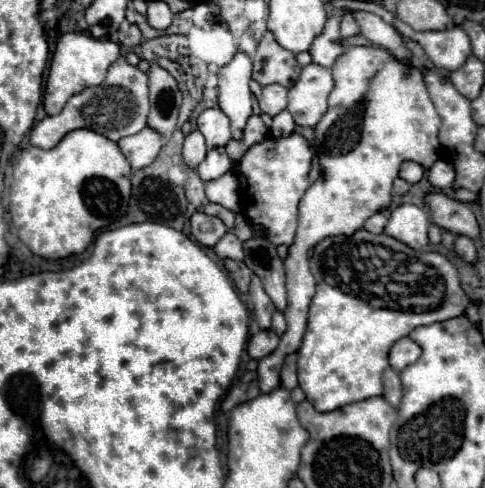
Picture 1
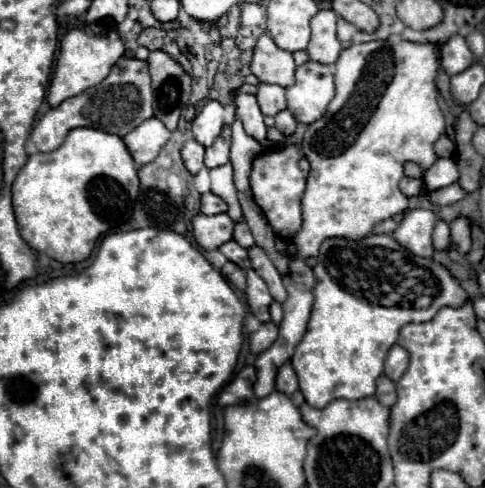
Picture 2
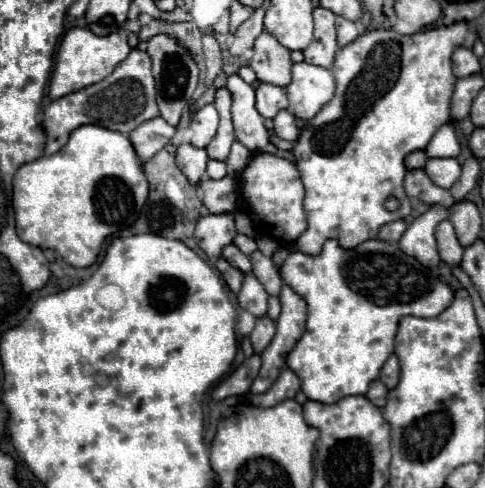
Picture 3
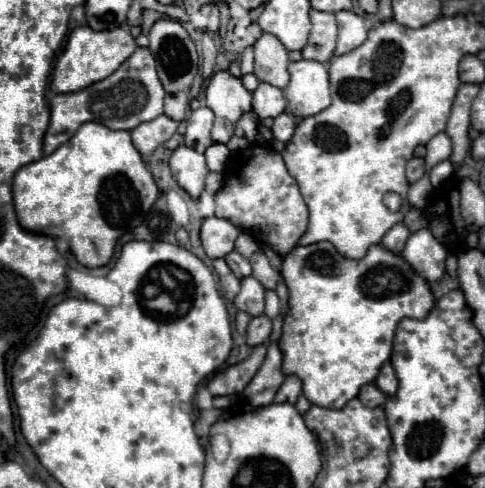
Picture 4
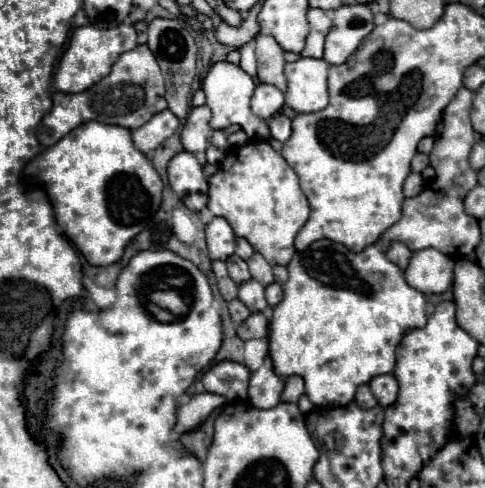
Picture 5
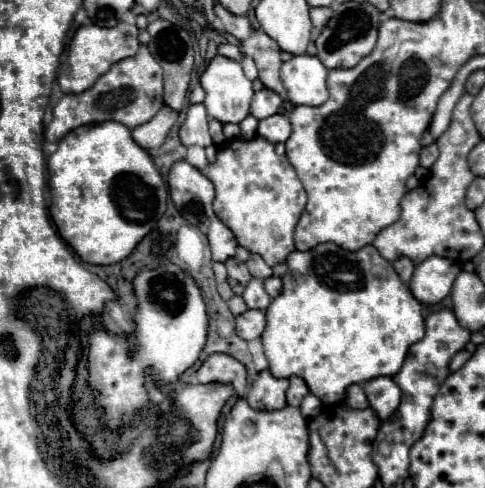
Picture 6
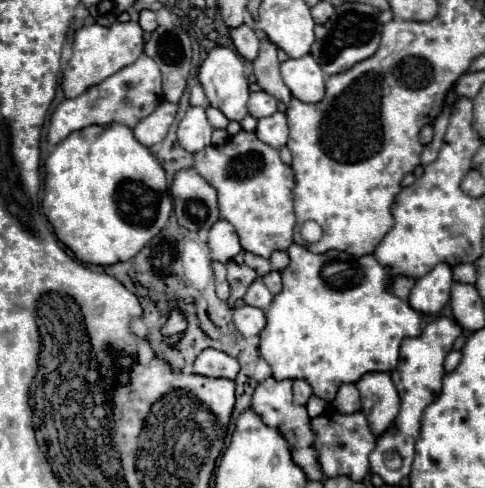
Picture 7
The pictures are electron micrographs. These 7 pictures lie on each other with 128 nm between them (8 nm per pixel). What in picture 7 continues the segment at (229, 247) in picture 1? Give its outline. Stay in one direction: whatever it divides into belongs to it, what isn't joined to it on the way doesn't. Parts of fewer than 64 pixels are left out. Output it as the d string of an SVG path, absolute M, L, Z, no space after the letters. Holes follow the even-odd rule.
M230 260L226 268L228 268L228 284L232 288L232 298L238 300L246 294L248 286L258 278L258 274L246 264L236 264L234 260Z

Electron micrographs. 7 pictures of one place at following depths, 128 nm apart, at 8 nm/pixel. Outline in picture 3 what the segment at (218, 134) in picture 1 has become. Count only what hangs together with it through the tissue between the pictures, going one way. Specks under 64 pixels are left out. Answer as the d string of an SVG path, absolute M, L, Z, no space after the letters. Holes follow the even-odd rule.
M206 104L198 112L194 112L192 122L190 122L190 130L194 132L194 136L190 140L192 146L206 148L210 144L210 140L214 138L216 130L218 130L218 112L216 112L214 104Z

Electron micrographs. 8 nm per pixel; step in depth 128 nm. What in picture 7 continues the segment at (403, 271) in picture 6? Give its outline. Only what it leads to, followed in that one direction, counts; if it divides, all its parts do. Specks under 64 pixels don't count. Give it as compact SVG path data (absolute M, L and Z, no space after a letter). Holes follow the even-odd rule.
M398 276L398 278L394 280L394 284L392 284L392 294L398 296L398 298L402 298L402 300L406 300L406 298L410 296L412 286L414 286L414 280L412 280L412 278L402 278L402 276Z

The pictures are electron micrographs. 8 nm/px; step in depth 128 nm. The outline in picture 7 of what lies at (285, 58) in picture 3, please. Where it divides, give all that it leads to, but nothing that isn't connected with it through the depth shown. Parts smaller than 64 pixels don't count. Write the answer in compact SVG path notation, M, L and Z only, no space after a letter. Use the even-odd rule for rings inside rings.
M264 40L260 44L260 54L258 58L252 62L254 66L254 76L256 76L256 82L258 86L268 92L270 96L274 96L276 100L288 104L292 94L288 90L288 86L284 84L282 76L280 76L280 62L276 58L276 46L268 40Z

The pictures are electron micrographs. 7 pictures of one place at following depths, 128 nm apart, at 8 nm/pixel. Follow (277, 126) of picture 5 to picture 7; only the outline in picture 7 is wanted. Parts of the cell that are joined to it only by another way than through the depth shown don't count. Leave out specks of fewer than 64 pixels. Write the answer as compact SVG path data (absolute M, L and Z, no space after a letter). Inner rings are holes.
M276 112L268 118L260 118L258 126L256 126L256 136L270 144L272 148L280 150L282 146L286 146L288 142L288 122L286 116L282 112Z

